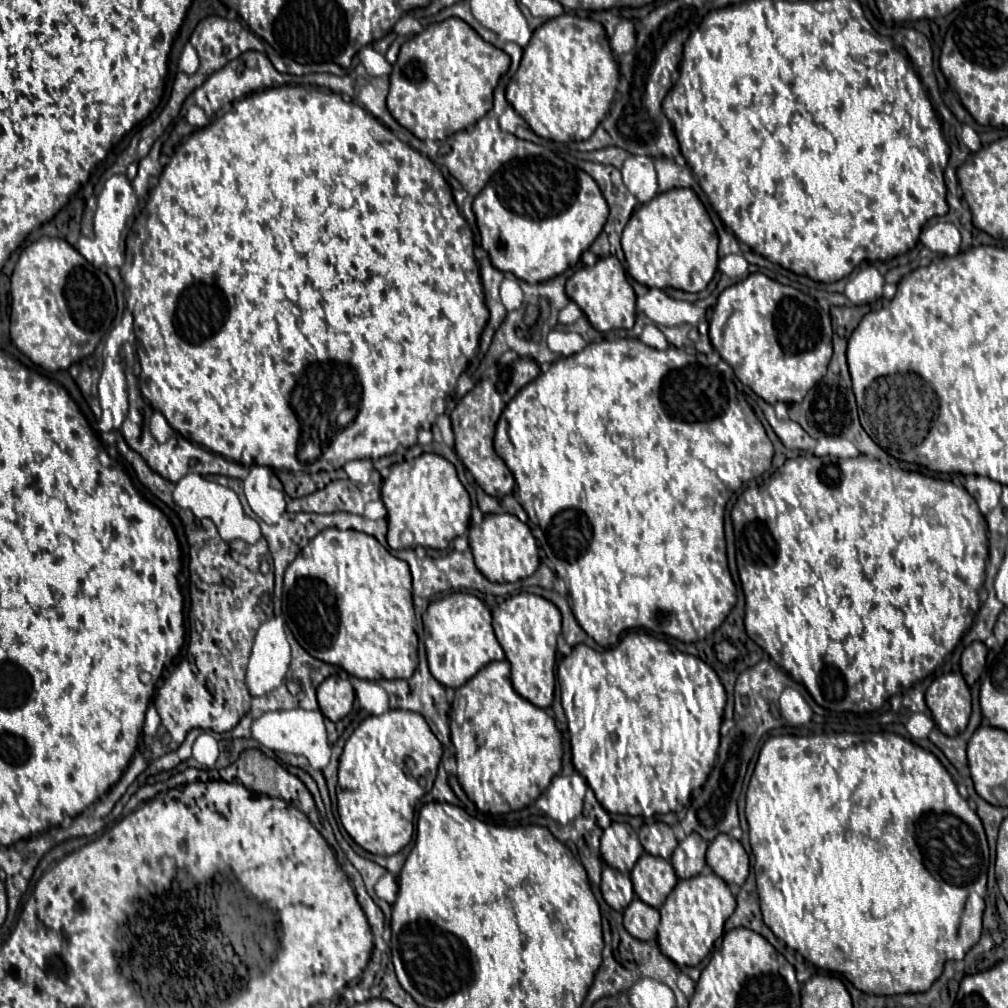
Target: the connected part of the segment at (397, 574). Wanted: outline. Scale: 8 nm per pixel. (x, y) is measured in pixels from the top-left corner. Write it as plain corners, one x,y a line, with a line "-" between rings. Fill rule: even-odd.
326,528
296,556
284,574
282,612
296,642
314,658
340,666
360,680
408,680
418,666
412,578
404,560
394,558
374,536

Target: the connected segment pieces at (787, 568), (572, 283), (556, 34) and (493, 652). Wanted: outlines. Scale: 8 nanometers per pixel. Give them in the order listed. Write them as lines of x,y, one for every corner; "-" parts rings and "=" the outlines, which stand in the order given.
800,456
786,460
784,466
761,485
746,488
732,508
732,520
738,548
738,572
746,594
746,632
780,668
792,676
794,682
802,684
822,708
834,712
872,712
882,708
888,698
930,676
936,666
940,666
944,658
956,648
964,632
974,624
974,616
980,608
978,592
984,584
988,536
986,520
982,512
978,512
974,498
964,486
916,472
906,472
890,464
882,464
880,460
868,460
866,456
=
616,256
600,258
592,268
578,270
572,278
566,282
566,294
570,300
574,300
580,310
586,314
590,324
600,330
612,330
612,328
626,328
630,330
634,326
636,318
636,294
632,286
626,280
626,272
=
562,14
532,32
520,68
506,88
506,98
538,136
554,142
588,140
610,110
618,78
618,62
608,38
604,42
602,24
=
454,592
442,600
430,602
422,622
430,672
448,688
460,688
482,666
494,660
504,660
504,652
492,630
492,614
486,604
472,594

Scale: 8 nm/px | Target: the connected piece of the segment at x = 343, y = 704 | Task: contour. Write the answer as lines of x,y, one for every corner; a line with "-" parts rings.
328,676
320,686
318,686
318,704
320,712
332,720
338,722
342,720
354,704
354,688
348,678
340,676

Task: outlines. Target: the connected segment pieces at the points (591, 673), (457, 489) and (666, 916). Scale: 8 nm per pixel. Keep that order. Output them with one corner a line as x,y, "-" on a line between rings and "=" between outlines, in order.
630,632
622,638
622,642
610,650
594,650
586,644
578,644
572,648
572,654
566,656
557,667
558,682
560,682
561,703
564,712
566,712
568,731
570,734
570,745
572,752
572,764
578,770
578,774
582,778
586,778
588,786
594,790
598,802
602,808
606,808
608,812
614,814
630,814
630,816
644,816
650,818
654,814
668,814
668,812
680,812
688,802
690,802
690,794
694,788
698,788
698,784
704,784
716,754
718,754
718,746
720,746
720,724
722,724
722,714
724,714
724,706
726,706
726,692
724,686
720,682
720,678
716,676
716,672
702,662
700,658
690,654
684,654
680,650
676,650
674,646
668,646
666,640
658,640
646,632
=
422,454
412,462
394,464
382,484
382,502
388,510
388,546
392,550
424,546
446,550
470,524
470,496
456,476
456,468
438,454
=
714,872
680,880
668,900
658,908
658,946
662,954
678,966
698,966
710,954
714,942
724,934
724,922
732,916
735,908
736,898
726,882

